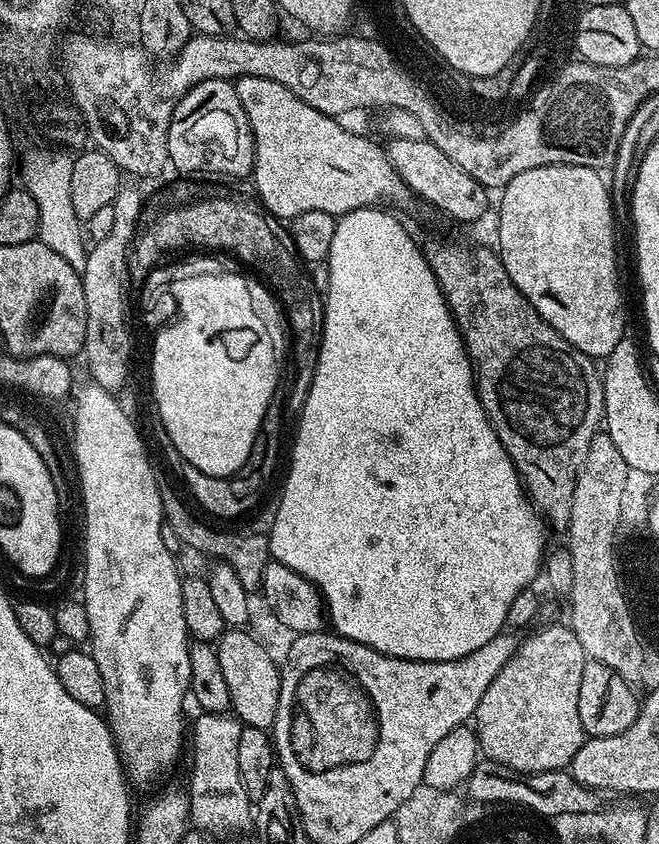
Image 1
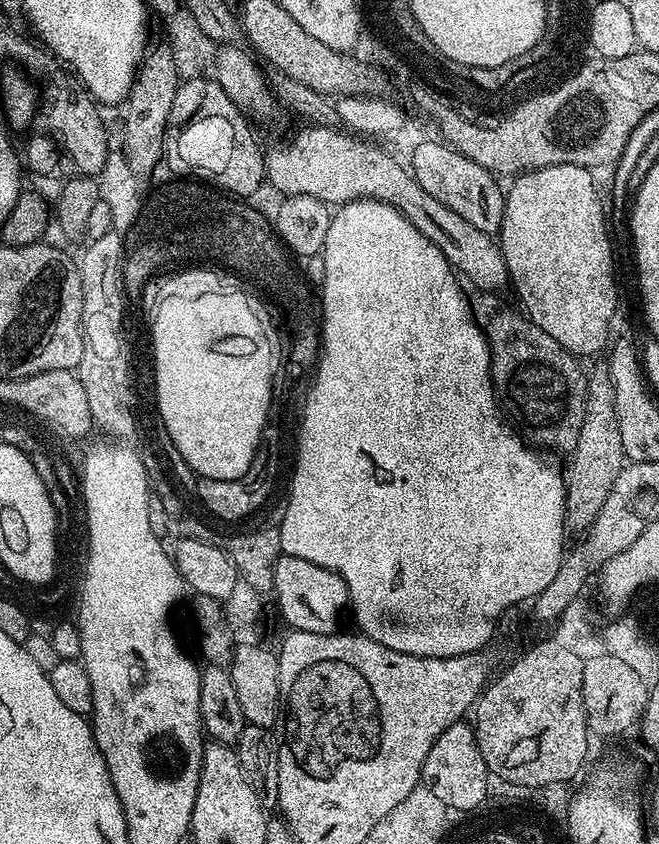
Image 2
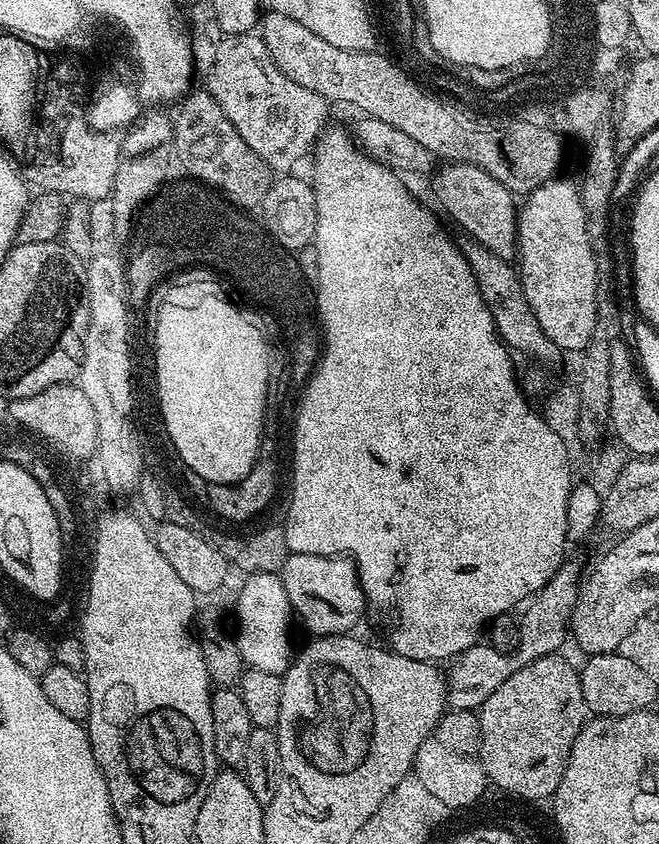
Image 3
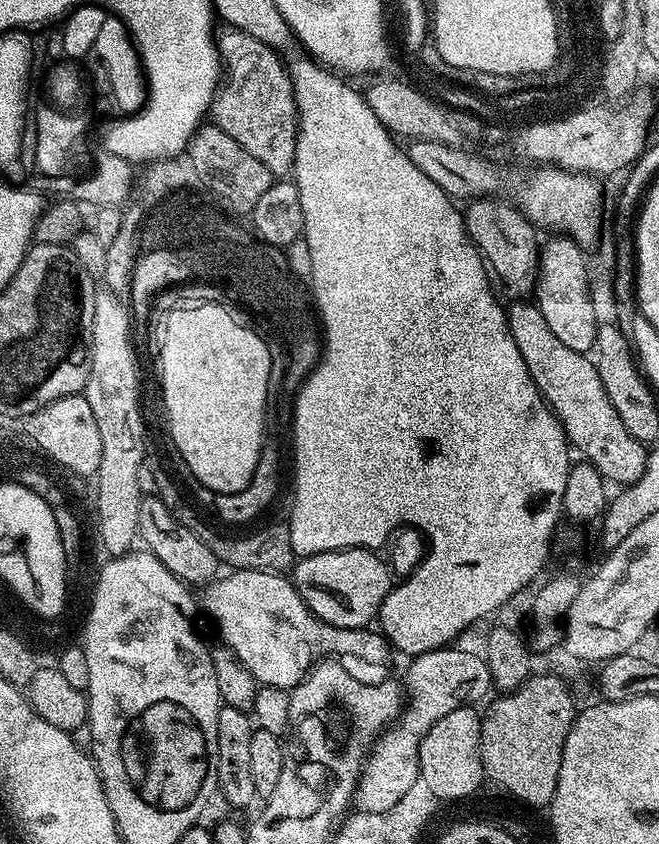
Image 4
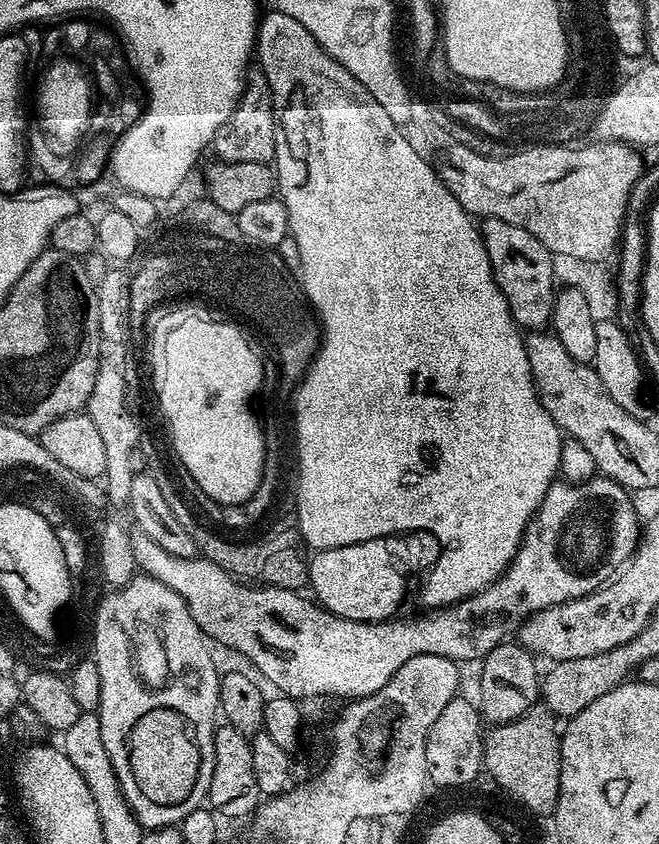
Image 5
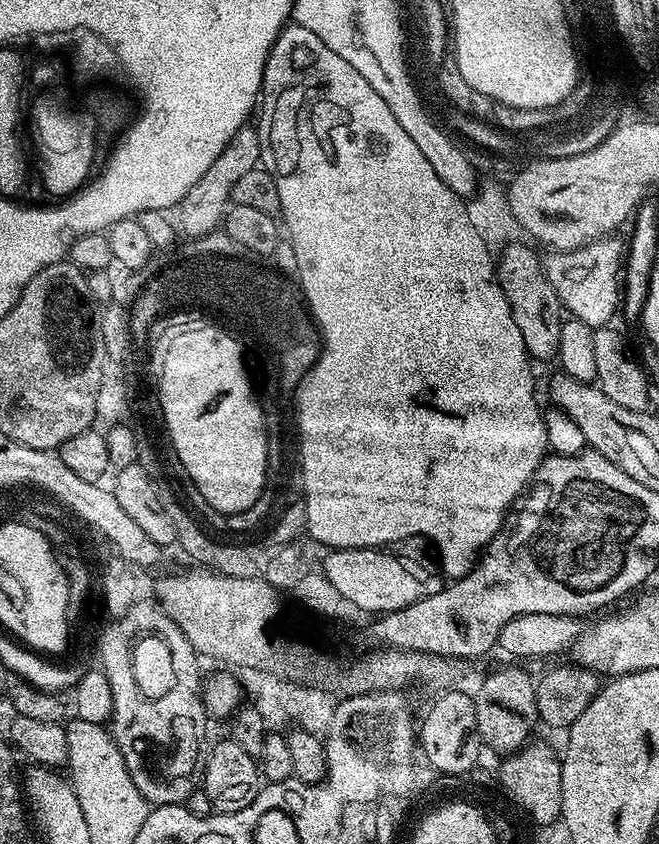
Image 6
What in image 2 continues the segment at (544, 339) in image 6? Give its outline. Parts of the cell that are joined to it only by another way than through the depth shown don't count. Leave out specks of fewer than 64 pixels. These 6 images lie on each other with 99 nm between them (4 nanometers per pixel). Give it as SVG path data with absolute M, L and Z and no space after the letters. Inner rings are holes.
M439 139L436 140L428 140L425 144L418 145L412 152L410 171L418 186L422 186L426 194L434 194L434 198L438 198L442 206L450 206L454 214L478 226L478 230L499 233L500 223L504 217L506 195L505 189L503 187L500 189L501 181L493 173L478 166L478 162L470 162L470 158L466 158L455 148Z

